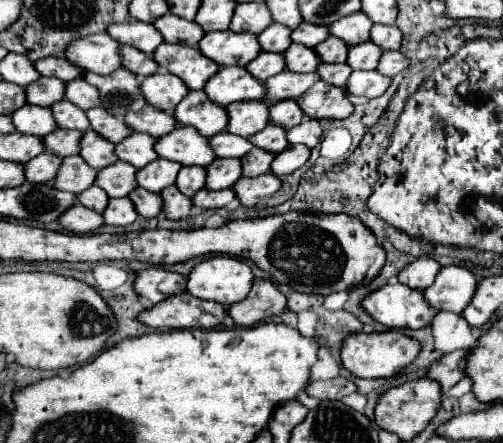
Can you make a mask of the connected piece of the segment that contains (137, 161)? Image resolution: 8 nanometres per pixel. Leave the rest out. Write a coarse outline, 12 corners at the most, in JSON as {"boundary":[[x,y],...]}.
{"boundary":[[133,132],[115,154],[135,168],[157,158],[149,134]]}

